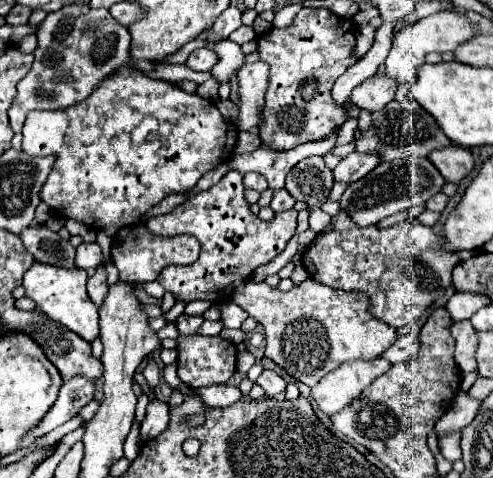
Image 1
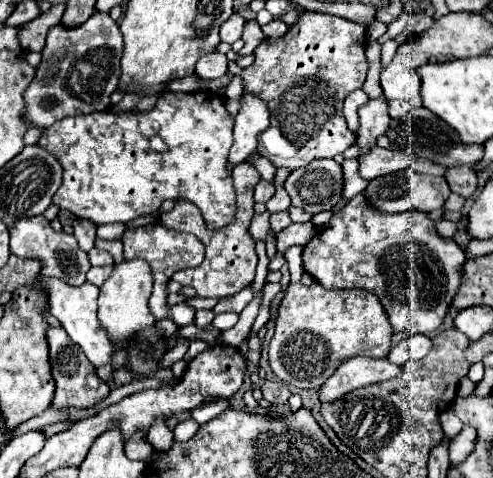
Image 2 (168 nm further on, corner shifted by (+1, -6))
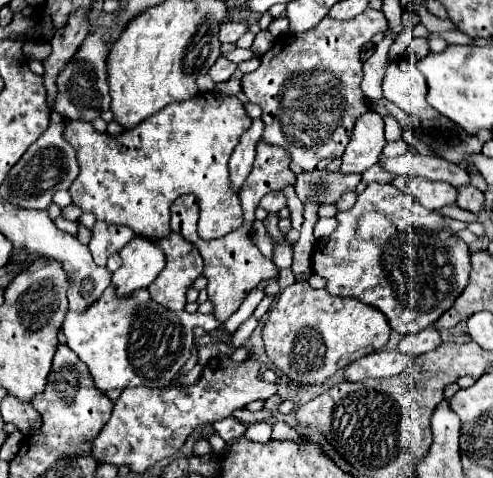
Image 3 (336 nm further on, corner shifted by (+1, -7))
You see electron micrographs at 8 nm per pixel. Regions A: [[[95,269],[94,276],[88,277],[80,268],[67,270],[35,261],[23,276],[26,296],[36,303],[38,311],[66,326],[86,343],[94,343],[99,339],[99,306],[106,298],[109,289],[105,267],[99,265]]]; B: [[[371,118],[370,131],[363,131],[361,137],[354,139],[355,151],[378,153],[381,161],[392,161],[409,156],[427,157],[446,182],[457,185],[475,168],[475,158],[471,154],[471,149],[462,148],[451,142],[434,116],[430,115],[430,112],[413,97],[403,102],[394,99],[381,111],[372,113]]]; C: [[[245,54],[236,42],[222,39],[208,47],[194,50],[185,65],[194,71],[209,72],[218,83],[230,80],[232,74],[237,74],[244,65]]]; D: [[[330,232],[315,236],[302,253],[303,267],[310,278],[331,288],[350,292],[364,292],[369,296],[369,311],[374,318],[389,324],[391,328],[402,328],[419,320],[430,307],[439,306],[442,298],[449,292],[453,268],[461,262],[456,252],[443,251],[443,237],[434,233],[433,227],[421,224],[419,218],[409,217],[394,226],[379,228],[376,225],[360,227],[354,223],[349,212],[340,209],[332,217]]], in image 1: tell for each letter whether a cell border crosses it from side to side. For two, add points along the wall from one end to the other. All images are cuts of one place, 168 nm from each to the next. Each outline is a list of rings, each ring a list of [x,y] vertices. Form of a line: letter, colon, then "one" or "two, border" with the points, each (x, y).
A: two, border (88, 277), (86, 281), (87, 294), (98, 306)
B: two, border (455, 145), (433, 149), (426, 156)
C: two, border (208, 45), (218, 57), (210, 70), (211, 72)
D: one

